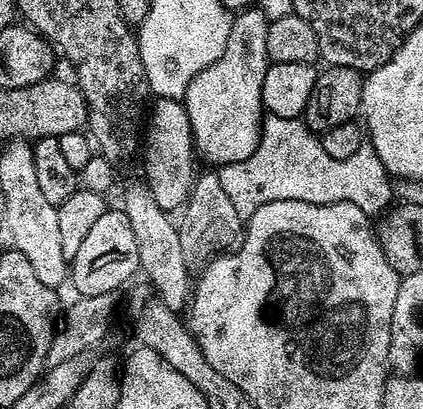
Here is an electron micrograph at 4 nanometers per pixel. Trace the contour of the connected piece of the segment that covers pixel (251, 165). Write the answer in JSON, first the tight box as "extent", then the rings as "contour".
{"extent":[218,113,393,220],"contour":[[[268,113],[262,124],[262,132],[259,135],[257,150],[247,159],[241,162],[224,164],[218,169],[221,178],[221,186],[225,194],[236,207],[237,214],[246,220],[257,209],[273,201],[301,201],[311,205],[331,205],[333,202],[353,202],[370,216],[384,213],[391,205],[393,188],[390,173],[384,168],[381,158],[373,150],[369,142],[364,142],[357,148],[352,157],[345,159],[332,158],[326,153],[322,139],[307,127],[301,119],[280,118]]]}

